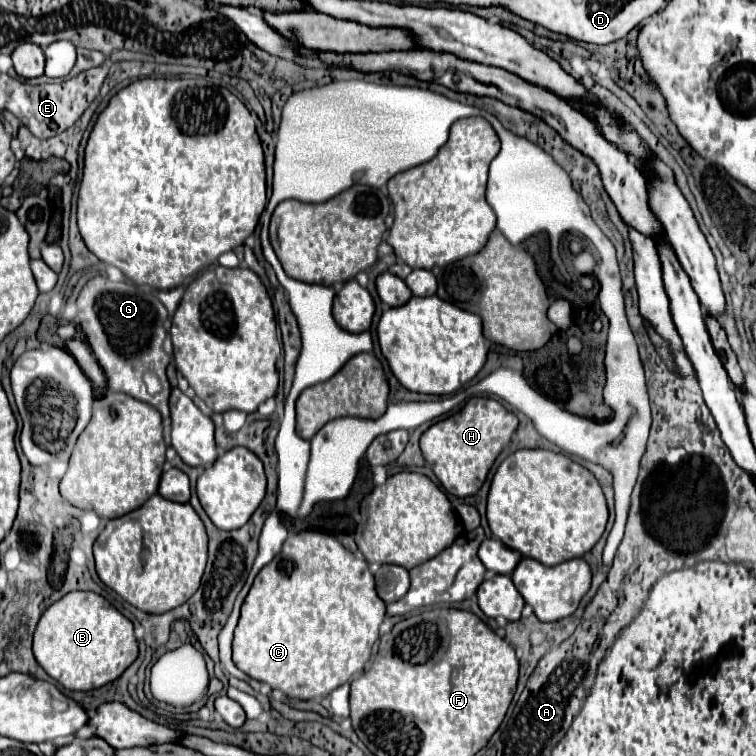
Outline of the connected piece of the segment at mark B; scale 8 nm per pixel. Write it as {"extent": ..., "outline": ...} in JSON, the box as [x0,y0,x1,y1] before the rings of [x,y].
{"extent":[34,592,138,690],"outline":[[[68,592],[42,614],[34,632],[34,656],[38,664],[66,690],[94,690],[116,680],[138,658],[138,640],[132,622],[106,598],[96,592]]]}

